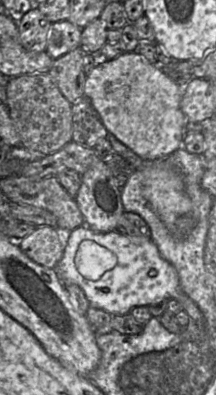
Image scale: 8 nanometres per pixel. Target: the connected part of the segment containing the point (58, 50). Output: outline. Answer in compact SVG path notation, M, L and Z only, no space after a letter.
M68 20L53 22L49 29L47 53L56 59L80 47L81 33L82 28Z

